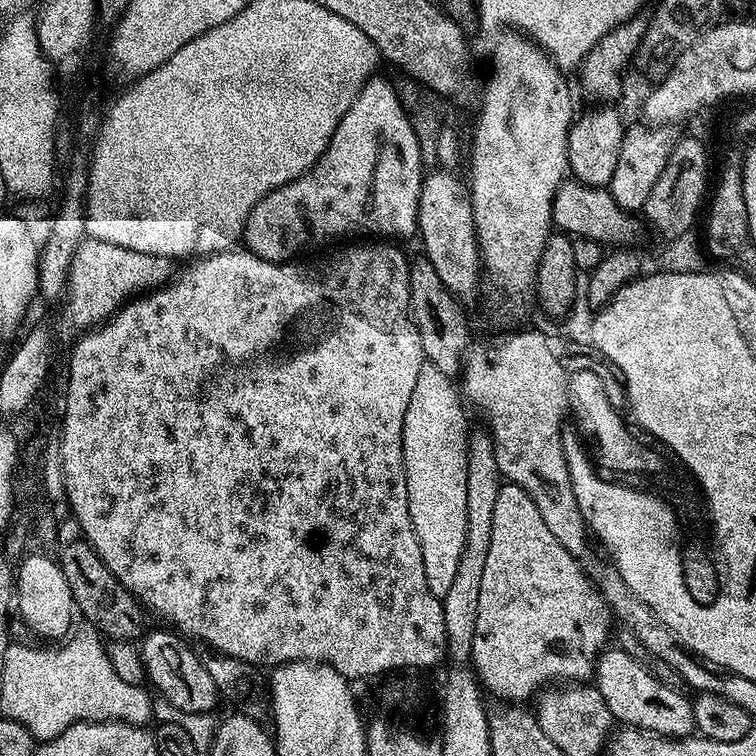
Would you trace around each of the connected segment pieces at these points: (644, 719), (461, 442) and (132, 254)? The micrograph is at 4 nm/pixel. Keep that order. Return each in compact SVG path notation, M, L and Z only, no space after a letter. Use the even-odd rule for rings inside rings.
M612 647L601 652L596 661L594 686L602 694L602 698L606 698L606 706L610 706L613 721L640 728L653 736L683 738L693 735L696 723L692 713L692 700L684 692L675 692L670 690L670 686L662 686L662 682L658 682L654 674L648 673L623 648Z
M426 362L422 370L418 370L418 383L414 385L414 394L410 394L410 406L406 406L402 426L412 529L416 532L418 546L422 546L422 566L426 566L428 589L441 598L454 582L466 542L466 466L470 423L464 417L461 393L457 385L455 388L452 384L455 384L453 377L442 374L438 366Z
M86 238L70 262L68 291L62 297L64 309L60 312L60 328L71 338L101 325L116 315L125 303L141 294L159 290L173 279L172 264L167 255L152 250L123 248L110 242Z

